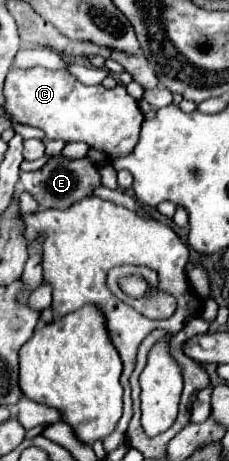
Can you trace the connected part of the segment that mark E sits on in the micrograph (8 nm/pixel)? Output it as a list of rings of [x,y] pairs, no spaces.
[[[52,156],[50,162],[36,172],[20,172],[22,188],[40,204],[40,208],[68,208],[76,200],[92,196],[92,190],[100,186],[100,174],[96,166],[88,158],[80,160],[64,160],[60,156]]]

